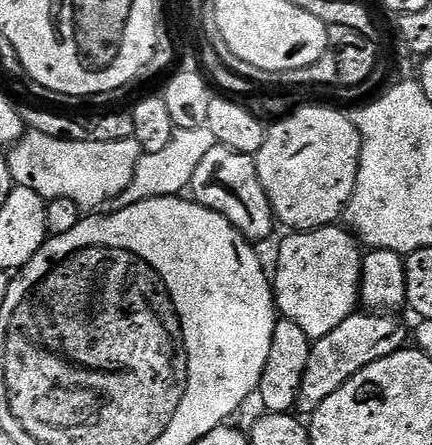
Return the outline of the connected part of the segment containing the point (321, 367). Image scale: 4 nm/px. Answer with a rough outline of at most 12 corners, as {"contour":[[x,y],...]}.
{"contour":[[354,312],[312,341],[297,410],[314,414],[361,368],[404,349],[391,312]]}

